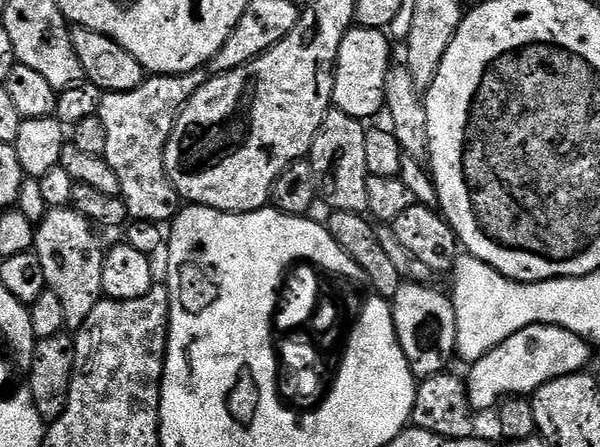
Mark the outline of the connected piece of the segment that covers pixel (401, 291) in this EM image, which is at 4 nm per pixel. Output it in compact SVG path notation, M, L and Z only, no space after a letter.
M401 282L396 296L390 301L392 304L392 316L396 326L396 336L402 345L402 353L410 365L412 374L417 380L429 379L431 375L439 375L445 370L444 367L456 355L456 314L451 298L440 291L435 291L432 285L423 283Z

